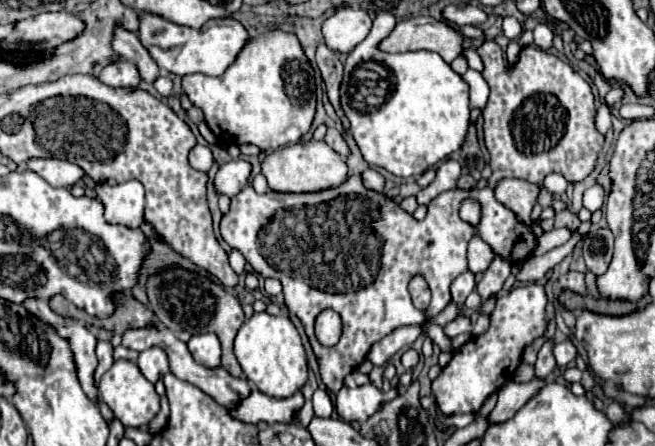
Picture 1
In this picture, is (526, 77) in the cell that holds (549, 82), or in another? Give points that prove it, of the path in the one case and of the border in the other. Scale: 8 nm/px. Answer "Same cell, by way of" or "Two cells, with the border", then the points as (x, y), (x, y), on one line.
Same cell, by way of (535, 83)

